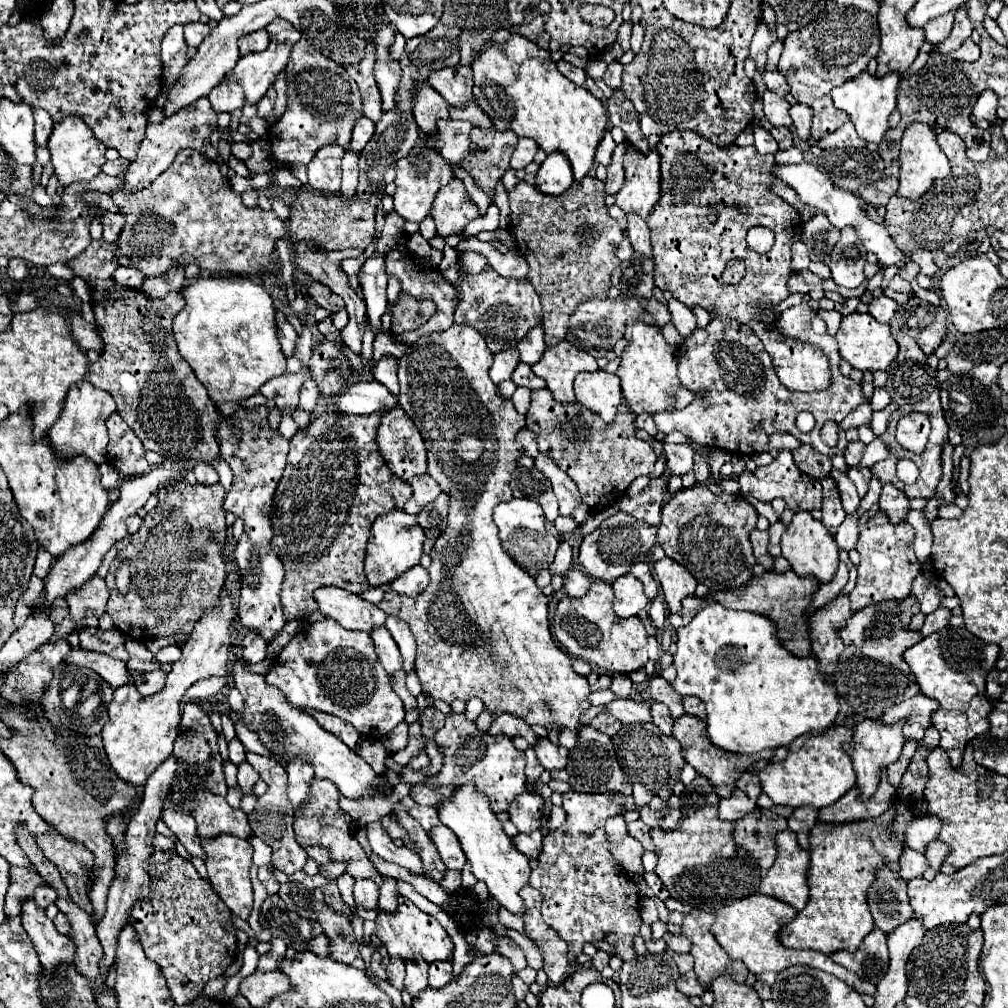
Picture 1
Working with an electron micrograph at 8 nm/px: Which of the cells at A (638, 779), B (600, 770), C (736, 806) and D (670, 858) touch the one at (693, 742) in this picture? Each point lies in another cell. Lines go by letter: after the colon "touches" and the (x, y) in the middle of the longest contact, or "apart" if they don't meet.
A: touches (681, 747)
B: apart
C: touches (730, 794)
D: touches (710, 784)

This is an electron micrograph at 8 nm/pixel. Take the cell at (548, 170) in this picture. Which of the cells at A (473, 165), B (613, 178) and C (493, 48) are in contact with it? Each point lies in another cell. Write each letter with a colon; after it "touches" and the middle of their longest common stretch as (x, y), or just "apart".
A: apart
B: apart
C: touches (567, 159)

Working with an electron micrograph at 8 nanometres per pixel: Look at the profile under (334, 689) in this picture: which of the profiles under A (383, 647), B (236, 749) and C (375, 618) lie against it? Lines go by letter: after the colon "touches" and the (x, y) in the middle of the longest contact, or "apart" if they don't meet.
A: touches (377, 656)
B: apart
C: touches (344, 627)

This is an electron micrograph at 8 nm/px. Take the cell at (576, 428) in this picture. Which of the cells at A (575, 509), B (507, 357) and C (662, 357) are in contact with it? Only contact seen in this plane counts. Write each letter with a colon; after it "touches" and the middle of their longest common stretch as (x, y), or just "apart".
A: touches (570, 478)
B: apart
C: touches (628, 407)

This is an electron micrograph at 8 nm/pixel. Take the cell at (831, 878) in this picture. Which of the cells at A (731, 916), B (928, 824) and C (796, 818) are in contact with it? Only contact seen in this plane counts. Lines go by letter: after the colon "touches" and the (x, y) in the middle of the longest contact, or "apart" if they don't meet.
A: touches (795, 948)
B: touches (909, 824)
C: touches (809, 836)

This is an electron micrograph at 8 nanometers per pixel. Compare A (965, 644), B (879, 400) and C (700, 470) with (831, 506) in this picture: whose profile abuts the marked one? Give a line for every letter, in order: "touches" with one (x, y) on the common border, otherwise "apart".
A: apart
B: apart
C: apart

